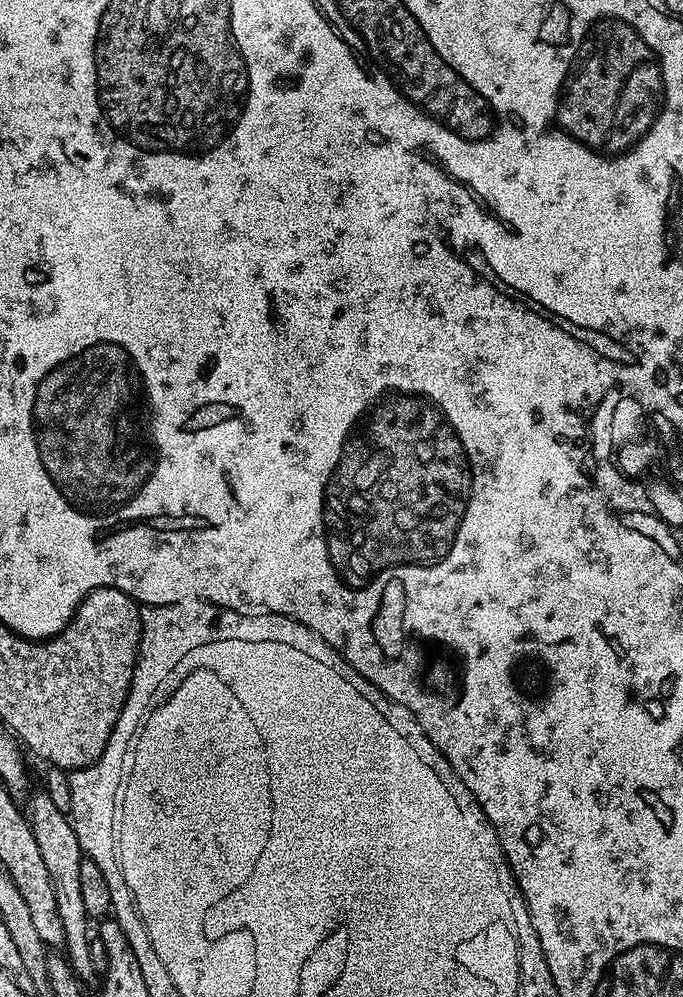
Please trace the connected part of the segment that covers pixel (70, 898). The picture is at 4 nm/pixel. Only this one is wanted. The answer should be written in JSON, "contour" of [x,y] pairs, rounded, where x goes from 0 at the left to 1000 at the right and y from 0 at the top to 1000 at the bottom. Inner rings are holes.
{"contour":[[[54,793],[53,803],[47,806],[47,814],[41,818],[41,827],[47,829],[50,845],[56,845],[56,853],[61,857],[61,865],[73,876],[73,885],[79,889],[79,905],[85,905],[85,922],[91,924],[94,934],[92,950],[100,951],[97,962],[105,969],[107,975],[119,984],[141,983],[135,962],[132,962],[132,924],[123,906],[120,906],[120,893],[114,869],[126,862],[123,854],[114,849],[114,837],[108,837],[105,823],[79,804],[73,804],[69,794]]]}

